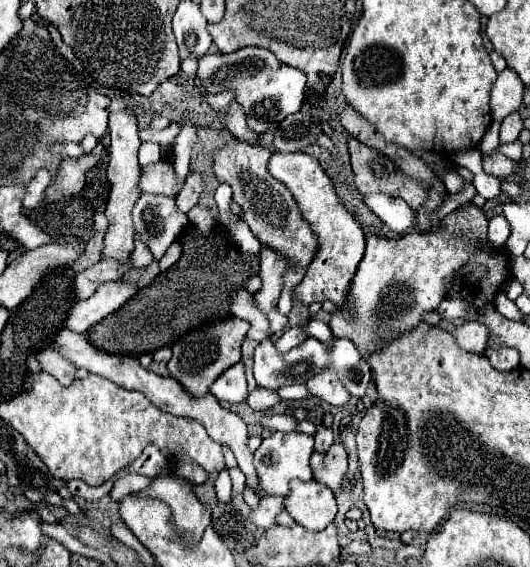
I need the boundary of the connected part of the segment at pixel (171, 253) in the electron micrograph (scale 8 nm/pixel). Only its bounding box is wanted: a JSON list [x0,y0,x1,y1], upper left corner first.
[159,242,181,272]

